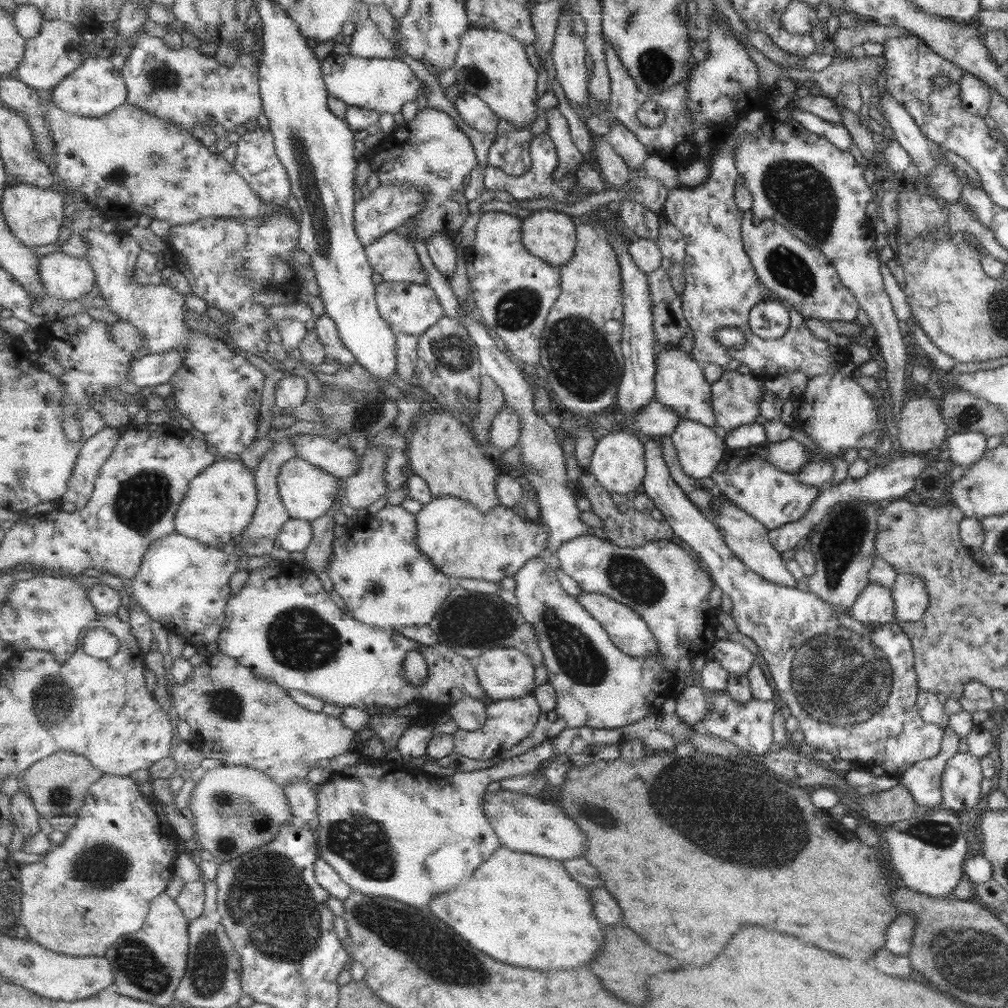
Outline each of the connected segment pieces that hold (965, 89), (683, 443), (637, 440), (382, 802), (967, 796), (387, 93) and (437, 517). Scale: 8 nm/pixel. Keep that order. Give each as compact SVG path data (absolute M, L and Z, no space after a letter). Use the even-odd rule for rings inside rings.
M964 72L961 78L958 86L962 105L965 106L967 112L985 119L989 115L987 107L990 101L990 90L988 85L969 72Z
M682 419L672 434L684 470L695 479L711 476L724 456L724 442L709 425Z
M624 431L600 434L589 470L610 492L634 497L643 491L644 480L648 475L648 458L646 458L646 443L641 435Z
M662 712L662 714L648 714L648 718L642 720L641 722L636 722L630 724L629 726L624 726L623 728L616 729L598 729L598 728L590 728L590 727L580 727L580 728L571 728L568 730L564 730L558 736L553 738L546 738L540 745L536 745L532 749L530 749L527 753L523 755L519 755L517 757L512 757L509 759L504 759L500 761L500 763L493 765L492 767L488 767L487 769L480 769L475 771L462 772L457 771L456 774L452 776L437 776L428 772L424 772L426 775L426 782L422 782L418 776L414 776L414 782L408 782L408 792L390 792L390 788L406 788L406 782L400 782L400 780L396 780L394 782L394 776L392 774L396 774L392 768L386 768L386 772L380 768L380 766L350 766L346 767L346 774L340 774L338 776L336 773L332 775L327 781L322 784L315 784L314 790L316 790L316 794L318 794L318 800L320 800L320 807L318 807L319 816L319 828L317 830L319 844L320 844L320 855L326 859L329 864L336 869L341 875L342 878L352 886L354 891L366 893L367 895L376 894L376 896L392 896L394 900L402 900L402 902L406 902L406 904L414 904L414 906L418 906L418 908L422 908L422 906L430 906L440 894L444 894L444 892L450 892L450 890L456 890L466 878L472 878L472 875L476 873L478 868L482 867L482 864L490 859L490 857L503 845L501 837L498 836L496 830L494 830L493 824L490 824L490 820L488 820L488 816L486 816L486 810L484 805L484 799L486 798L486 793L488 792L488 786L492 784L492 782L500 782L500 780L506 780L506 778L516 778L516 776L528 776L528 774L534 775L538 770L542 769L542 764L546 762L546 760L550 760L554 756L558 755L566 755L566 754L579 754L583 753L588 749L588 747L595 744L607 744L607 745L620 745L626 741L638 740L642 739L648 749L650 749L651 753L655 754L668 754L668 752L674 752L676 750L676 746L680 743L690 743L690 733L692 733L693 729L690 728L690 724L686 724L686 722L680 720L678 716L667 714L666 712ZM348 774L352 774L352 780L354 782L360 782L362 784L362 790L358 790L358 792L352 792L350 788L348 788Z
M970 752L956 753L945 764L942 773L942 806L953 812L974 812L983 804L981 792L982 764Z
M332 52L323 61L323 71L332 94L348 105L371 109L380 114L399 114L408 102L418 101L421 93L430 95L426 82L420 80L402 59L367 59L351 53L342 55Z
M456 496L435 498L417 514L418 542L442 572L454 578L477 578L501 583L534 558L543 558L551 539L550 531L541 519L518 516L515 508L498 506L486 514L476 504Z

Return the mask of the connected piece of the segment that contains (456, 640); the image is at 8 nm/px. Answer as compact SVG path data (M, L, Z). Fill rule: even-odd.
M454 587L452 595L442 606L442 612L438 612L437 618L438 620L435 619L430 627L438 634L439 641L449 644L455 652L463 656L470 653L471 657L476 660L488 649L516 648L524 652L536 667L545 664L545 653L542 651L535 627L526 621L521 614L520 607L508 604L499 595L478 594L466 588ZM470 606L474 606L474 614Z

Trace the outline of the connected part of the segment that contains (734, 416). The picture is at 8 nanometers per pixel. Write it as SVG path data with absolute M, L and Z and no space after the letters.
M743 369L724 371L712 385L717 424L730 431L754 423L760 416L765 380Z

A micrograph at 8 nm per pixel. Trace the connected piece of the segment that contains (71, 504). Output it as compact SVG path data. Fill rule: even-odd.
M109 426L86 443L70 481L70 489L60 499L66 511L82 511L95 493L104 464L110 460L122 438L122 429Z

